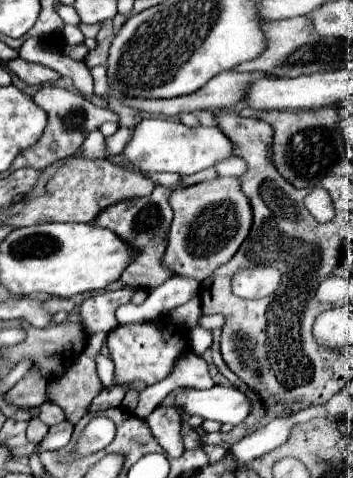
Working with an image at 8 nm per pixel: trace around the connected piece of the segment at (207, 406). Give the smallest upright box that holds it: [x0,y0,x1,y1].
[174,385,248,425]

